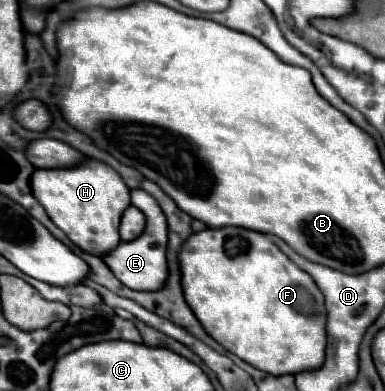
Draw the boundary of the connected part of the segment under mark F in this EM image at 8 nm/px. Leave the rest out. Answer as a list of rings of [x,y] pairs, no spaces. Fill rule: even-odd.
[[[207,228],[185,246],[181,246],[181,286],[185,300],[205,332],[217,340],[225,350],[249,362],[257,370],[269,374],[297,374],[301,370],[315,370],[325,360],[325,306],[323,294],[315,286],[313,278],[299,270],[265,234],[245,228]]]

